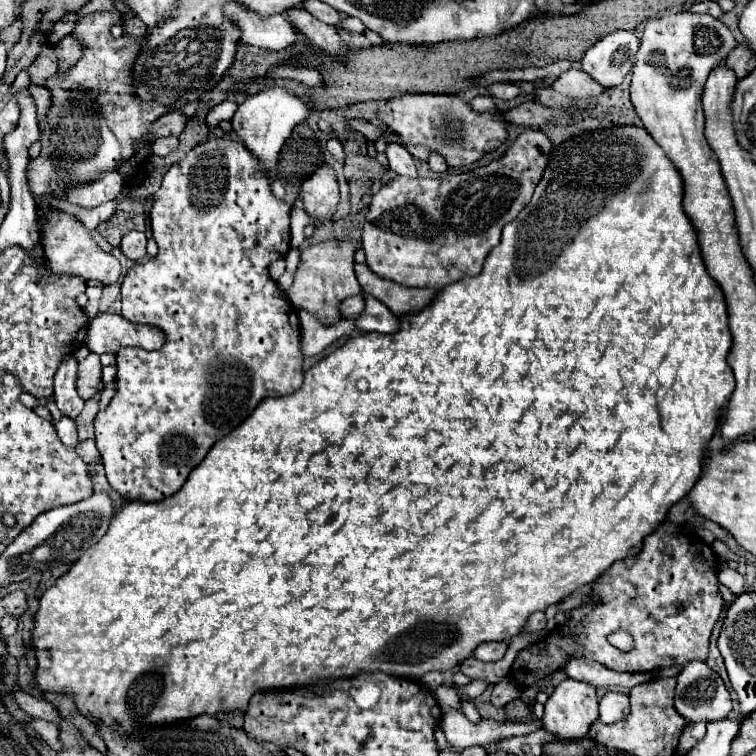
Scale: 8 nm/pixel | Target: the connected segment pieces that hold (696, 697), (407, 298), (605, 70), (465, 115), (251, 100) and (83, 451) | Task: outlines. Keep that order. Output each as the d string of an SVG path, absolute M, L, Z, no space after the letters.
M693 661L685 665L683 671L677 675L675 709L687 721L717 721L717 719L725 719L731 713L733 703L731 703L729 691L723 685L723 679L703 661Z
M355 265L355 275L357 281L361 283L363 293L373 295L381 303L385 303L395 315L405 315L405 313L417 313L431 303L435 297L435 289L419 289L419 287L405 287L387 279L377 277L367 265Z
M615 31L599 39L581 59L583 71L587 71L603 87L619 85L627 73L631 73L639 39L633 31Z
M403 95L387 101L379 111L379 119L401 137L399 143L413 157L427 159L431 151L437 151L451 167L475 163L487 151L497 149L507 137L505 119L499 113L475 113L453 95Z
M277 87L277 89L265 89L249 95L235 111L231 125L233 125L233 131L245 143L245 147L263 161L263 167L267 171L277 171L275 161L283 143L289 139L293 127L305 121L309 115L311 115L311 109L293 91L285 87Z
M85 439L85 441L79 441L79 445L77 445L77 453L83 457L83 461L85 461L85 463L93 463L93 459L97 457L95 441L93 441L93 439Z

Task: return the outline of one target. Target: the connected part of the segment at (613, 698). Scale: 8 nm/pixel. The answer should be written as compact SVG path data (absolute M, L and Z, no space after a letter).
M607 691L599 699L599 721L601 723L615 723L629 713L629 697L617 691Z

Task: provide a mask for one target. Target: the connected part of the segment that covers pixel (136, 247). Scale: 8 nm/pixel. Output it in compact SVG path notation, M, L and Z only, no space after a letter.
M129 231L129 233L123 237L123 241L121 241L121 251L125 253L127 259L137 261L137 259L145 257L145 245L147 245L145 233Z

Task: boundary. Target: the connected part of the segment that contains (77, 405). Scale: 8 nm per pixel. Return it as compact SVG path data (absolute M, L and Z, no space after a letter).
M73 355L61 359L55 375L55 401L63 415L75 419L83 409L83 399L75 391L77 383L77 361Z

